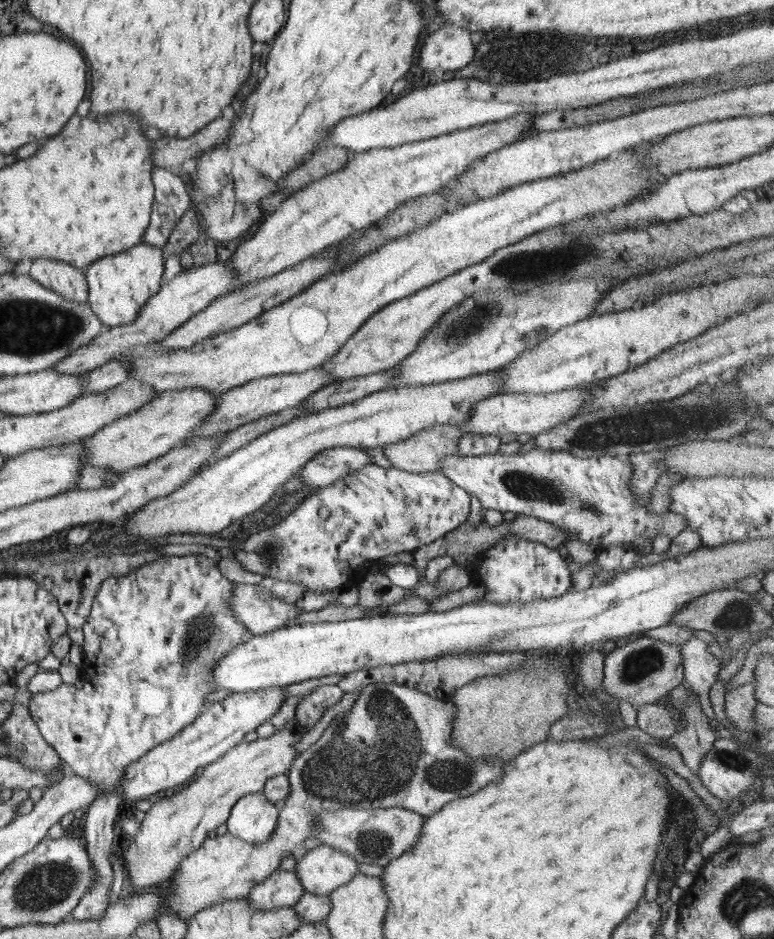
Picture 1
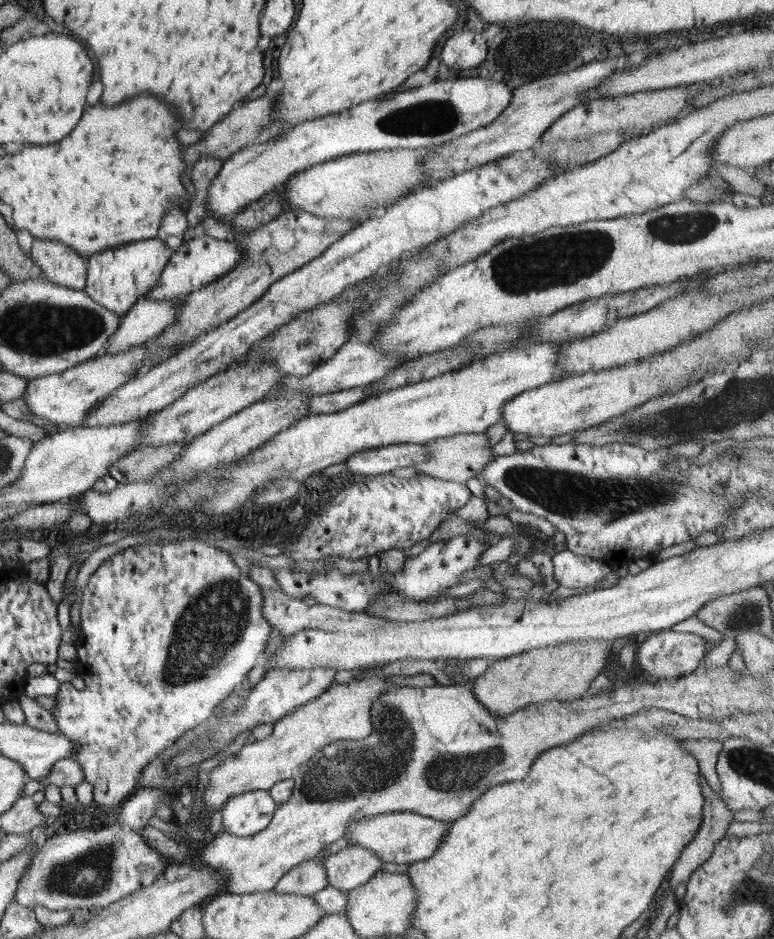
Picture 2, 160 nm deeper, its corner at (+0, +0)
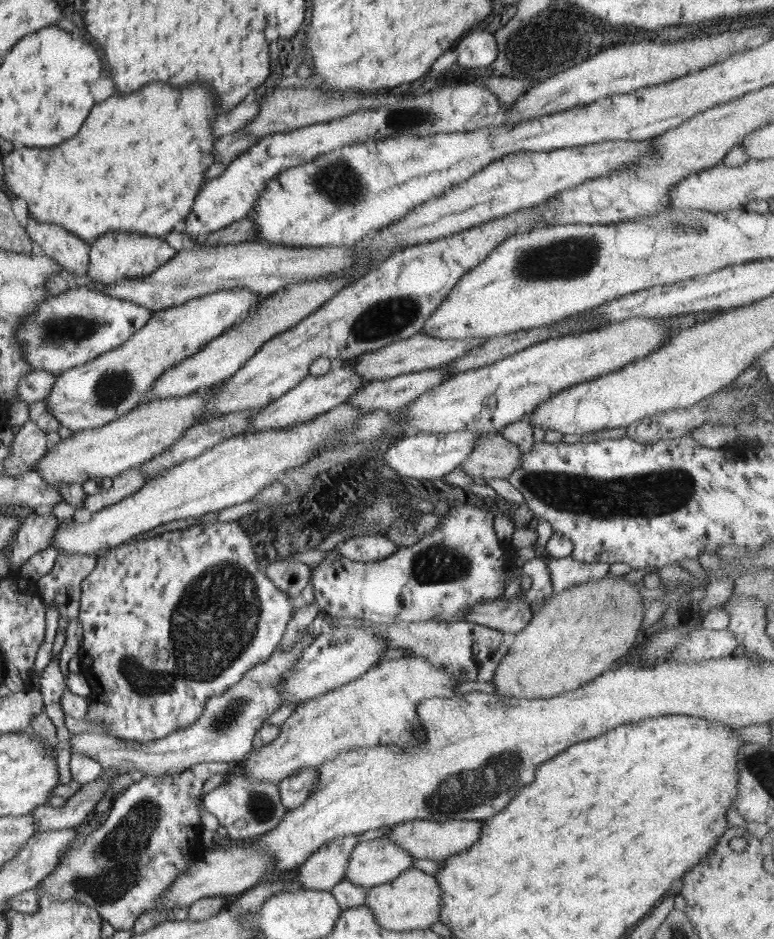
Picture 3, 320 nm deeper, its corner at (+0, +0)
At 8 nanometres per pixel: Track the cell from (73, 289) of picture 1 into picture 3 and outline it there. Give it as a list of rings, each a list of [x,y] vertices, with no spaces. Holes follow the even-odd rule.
[[[33,216],[28,218],[28,226],[25,229],[30,234],[30,238],[41,246],[42,252],[46,256],[53,258],[63,268],[64,272],[68,272],[72,276],[80,276],[87,272],[90,248],[85,240],[82,240],[79,236],[62,228],[60,225],[40,222]]]

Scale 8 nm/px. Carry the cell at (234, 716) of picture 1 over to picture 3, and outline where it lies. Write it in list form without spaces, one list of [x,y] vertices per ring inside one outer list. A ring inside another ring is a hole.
[[[346,625],[325,629],[308,648],[301,652],[294,666],[283,674],[283,684],[281,684],[283,704],[306,702],[360,678],[379,663],[387,646],[389,644],[382,635],[366,626],[356,628]]]

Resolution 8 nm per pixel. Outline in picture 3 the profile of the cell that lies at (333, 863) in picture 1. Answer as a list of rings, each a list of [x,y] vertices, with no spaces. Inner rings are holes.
[[[388,838],[360,841],[348,856],[344,879],[370,889],[392,882],[410,869],[413,862],[404,847]]]

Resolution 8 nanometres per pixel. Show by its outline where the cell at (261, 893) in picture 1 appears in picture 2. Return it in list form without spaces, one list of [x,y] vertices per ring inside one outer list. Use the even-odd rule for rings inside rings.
[[[317,856],[298,864],[284,873],[279,883],[273,888],[277,893],[299,894],[312,897],[329,885],[322,859]]]

